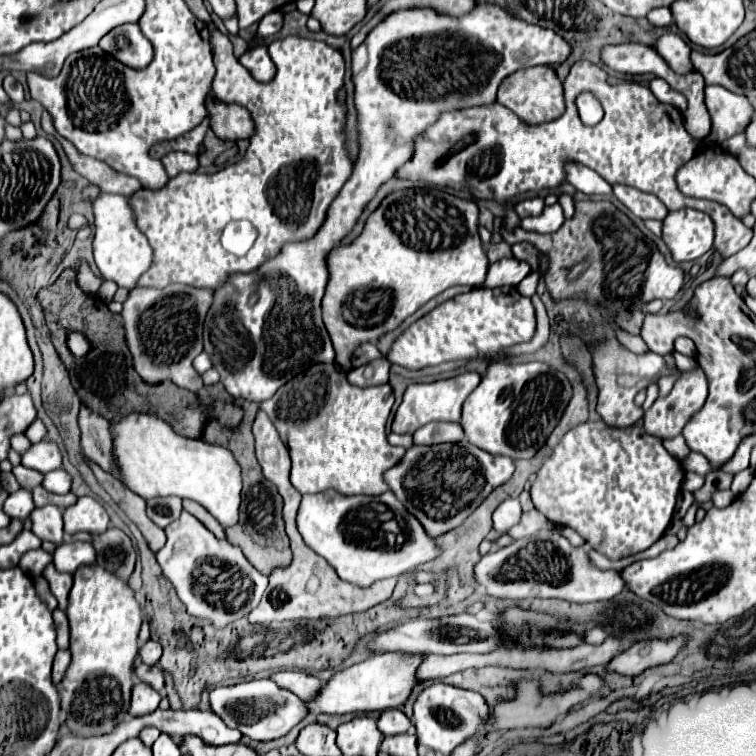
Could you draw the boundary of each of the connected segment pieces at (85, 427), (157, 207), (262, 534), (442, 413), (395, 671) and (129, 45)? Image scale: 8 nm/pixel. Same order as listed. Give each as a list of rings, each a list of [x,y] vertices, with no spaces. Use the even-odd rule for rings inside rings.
[[[80,405],[80,415],[78,415],[80,445],[86,457],[98,463],[104,471],[118,477],[118,471],[114,467],[112,437],[108,425],[110,423],[104,417],[98,417],[98,413],[92,413],[90,409],[86,409],[86,405]]]
[[[213,29],[211,34],[213,62],[216,65],[212,91],[222,101],[246,107],[256,123],[256,133],[250,139],[250,147],[240,163],[212,175],[178,173],[176,177],[168,179],[162,189],[138,189],[138,193],[132,193],[128,197],[128,205],[134,211],[136,225],[146,235],[154,251],[152,265],[138,279],[138,285],[162,289],[170,283],[184,283],[194,287],[210,287],[214,291],[222,285],[222,281],[226,281],[228,273],[254,271],[262,265],[262,261],[274,257],[286,241],[310,239],[320,229],[330,201],[334,199],[334,195],[338,195],[352,171],[352,159],[346,153],[342,131],[346,121],[346,107],[336,101],[336,91],[344,85],[344,59],[340,51],[322,41],[294,35],[278,39],[268,47],[278,69],[276,77],[270,83],[258,83],[234,57],[229,37],[218,29]],[[234,219],[248,219],[258,231],[254,247],[244,257],[234,257],[220,245],[220,235]]]
[[[232,399],[232,403],[240,405],[242,411],[244,411],[244,417],[240,421],[238,427],[234,429],[228,429],[228,427],[222,427],[216,419],[210,419],[202,431],[202,439],[208,441],[208,443],[216,443],[216,445],[224,445],[224,435],[228,435],[228,443],[226,447],[234,453],[234,459],[238,461],[240,469],[242,469],[242,505],[240,505],[240,519],[238,519],[238,525],[232,525],[232,527],[224,527],[224,533],[226,533],[226,539],[234,545],[238,545],[246,559],[256,567],[260,569],[264,575],[270,575],[270,571],[274,567],[280,567],[280,565],[288,565],[290,563],[290,543],[288,543],[288,535],[284,531],[284,519],[282,519],[282,497],[278,495],[276,487],[264,479],[262,475],[262,469],[256,461],[256,455],[254,455],[254,435],[252,435],[252,421],[256,417],[256,411],[258,411],[258,405],[256,403],[248,403],[248,401],[242,401],[242,399]]]
[[[462,373],[452,379],[442,379],[434,383],[412,383],[408,385],[404,399],[394,415],[392,433],[414,433],[414,429],[430,423],[430,421],[460,421],[460,409],[464,399],[478,387],[478,373]]]
[[[374,653],[362,663],[356,663],[340,673],[336,673],[316,695],[314,701],[306,703],[310,711],[318,713],[356,713],[356,711],[386,711],[392,707],[400,707],[412,693],[418,683],[414,677],[418,669],[418,661],[424,655],[410,655],[410,653]]]
[[[136,23],[116,27],[114,31],[106,33],[98,45],[132,69],[144,69],[152,61],[152,43],[142,35]]]

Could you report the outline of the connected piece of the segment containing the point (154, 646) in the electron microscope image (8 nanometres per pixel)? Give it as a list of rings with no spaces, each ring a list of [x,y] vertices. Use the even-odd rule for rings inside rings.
[[[152,639],[146,641],[146,645],[140,649],[142,663],[146,663],[146,665],[156,665],[158,659],[160,659],[160,655],[162,655],[162,647],[160,647],[160,643],[156,643]]]

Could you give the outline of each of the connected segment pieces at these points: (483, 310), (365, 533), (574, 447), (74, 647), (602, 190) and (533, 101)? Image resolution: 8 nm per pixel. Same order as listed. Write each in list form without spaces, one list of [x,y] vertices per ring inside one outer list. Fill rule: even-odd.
[[[478,287],[468,293],[456,295],[448,299],[446,303],[432,309],[428,315],[412,323],[406,331],[402,331],[396,341],[392,343],[390,351],[386,353],[386,359],[394,365],[402,365],[406,369],[422,369],[428,365],[440,365],[444,359],[468,359],[468,357],[498,357],[500,349],[512,343],[530,341],[536,331],[536,317],[534,307],[528,297],[520,295],[516,287],[496,287],[494,291],[490,287]]]
[[[334,489],[316,495],[302,495],[298,531],[306,545],[336,569],[340,579],[362,587],[368,587],[378,579],[412,571],[416,565],[426,563],[440,553],[432,537],[426,535],[422,525],[402,507],[392,491],[378,497],[346,497],[334,493]]]
[[[586,421],[570,429],[552,457],[538,469],[530,497],[534,507],[550,523],[574,529],[586,545],[608,559],[622,559],[646,551],[664,535],[672,521],[682,481],[684,469],[678,459],[664,449],[662,439],[648,435],[644,427],[610,427],[604,421]]]
[[[94,563],[76,569],[66,615],[70,621],[72,661],[66,669],[66,679],[58,685],[62,713],[66,717],[62,727],[78,737],[110,733],[110,729],[126,719],[130,707],[130,689],[134,685],[132,665],[138,653],[138,631],[142,623],[140,605],[124,581]]]
[[[574,161],[566,163],[566,181],[586,195],[592,195],[592,193],[610,195],[612,193],[612,187],[596,171],[588,169],[586,165],[578,165]]]
[[[530,67],[512,73],[506,77],[498,89],[498,103],[506,109],[512,109],[524,123],[540,125],[554,121],[564,113],[564,93],[562,93],[562,81],[558,79],[558,73],[552,67]]]

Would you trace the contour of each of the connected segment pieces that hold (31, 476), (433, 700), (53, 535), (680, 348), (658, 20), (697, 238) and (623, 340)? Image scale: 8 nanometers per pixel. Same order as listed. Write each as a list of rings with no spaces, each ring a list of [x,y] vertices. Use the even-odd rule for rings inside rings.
[[[18,465],[18,467],[14,467],[12,469],[12,473],[16,475],[16,479],[18,479],[18,483],[20,483],[20,487],[22,489],[34,489],[34,487],[38,487],[40,483],[42,483],[42,473],[38,473],[38,471],[32,471],[32,469],[26,469],[26,467],[22,467],[22,465]]]
[[[444,683],[426,687],[414,703],[414,725],[418,731],[418,743],[432,747],[442,755],[450,755],[452,749],[462,745],[462,741],[476,737],[480,727],[488,725],[488,721],[488,705],[480,693],[450,687]]]
[[[46,505],[38,507],[30,515],[32,521],[32,533],[40,537],[42,541],[52,541],[60,545],[64,541],[64,531],[62,531],[62,511],[56,505]]]
[[[680,337],[680,339],[676,339],[674,341],[674,349],[678,351],[678,353],[682,353],[682,355],[696,355],[696,347],[694,347],[694,343],[688,339],[688,337]]]
[[[658,7],[658,9],[652,9],[646,19],[654,25],[654,27],[668,27],[672,23],[672,15],[668,11],[668,7]]]
[[[688,207],[670,211],[662,221],[662,239],[676,263],[694,261],[712,249],[714,225],[702,211]]]
[[[615,328],[615,335],[622,345],[634,353],[642,354],[649,351],[647,345],[640,336],[631,335],[620,328]]]

